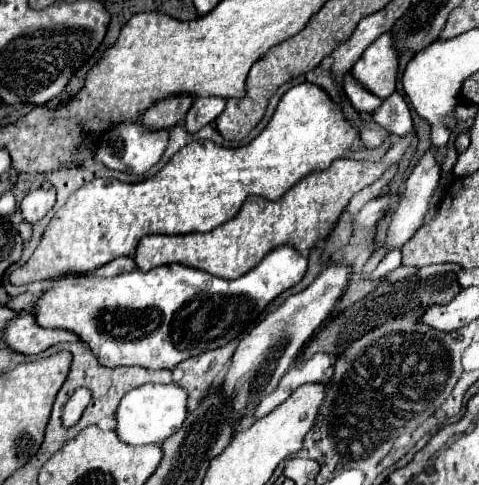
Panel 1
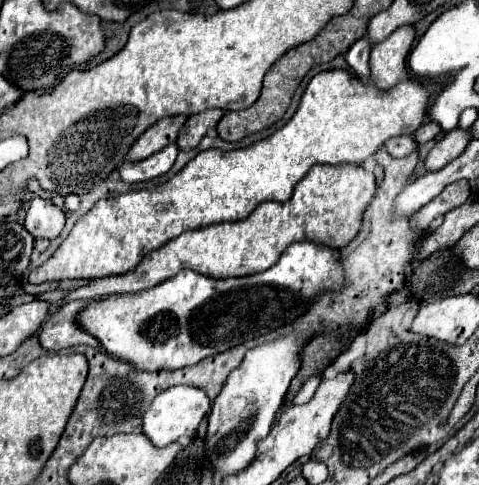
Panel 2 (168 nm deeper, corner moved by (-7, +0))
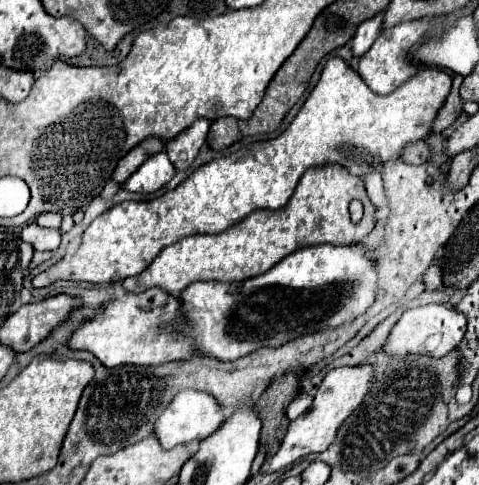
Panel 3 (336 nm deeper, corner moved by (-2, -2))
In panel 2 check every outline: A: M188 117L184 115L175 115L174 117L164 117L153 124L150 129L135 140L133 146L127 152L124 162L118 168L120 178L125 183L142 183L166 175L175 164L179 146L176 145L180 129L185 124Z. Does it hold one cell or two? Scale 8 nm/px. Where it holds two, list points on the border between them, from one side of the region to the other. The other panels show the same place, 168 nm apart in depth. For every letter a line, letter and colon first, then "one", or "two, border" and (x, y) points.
A: two, border (175, 143), (170, 142), (141, 160), (134, 162), (125, 160)

